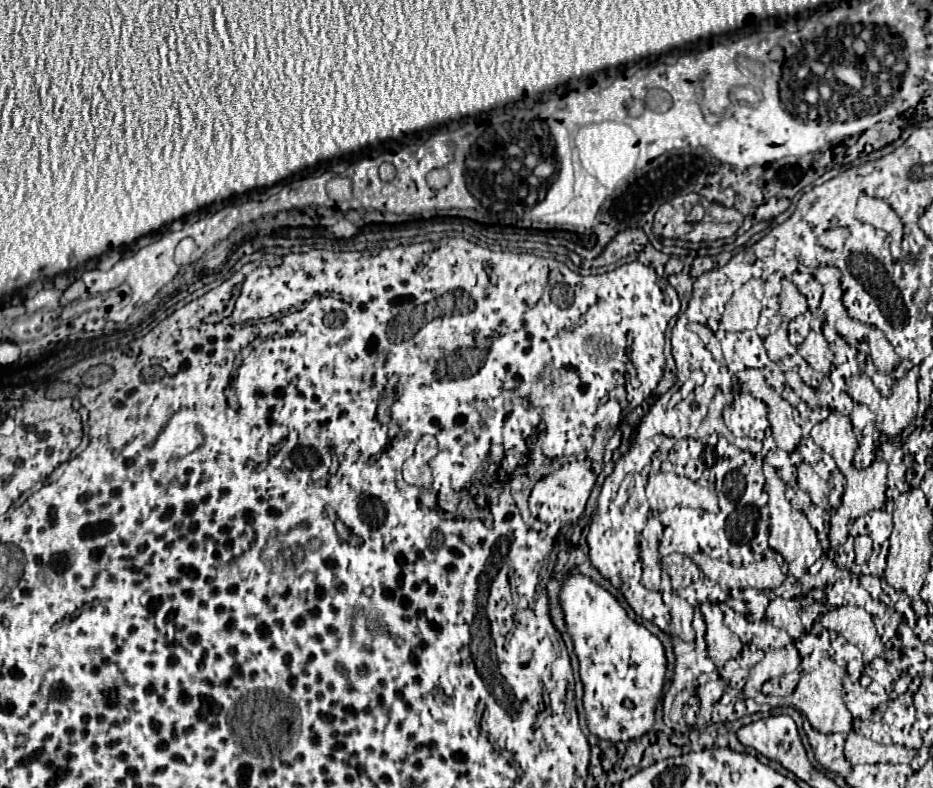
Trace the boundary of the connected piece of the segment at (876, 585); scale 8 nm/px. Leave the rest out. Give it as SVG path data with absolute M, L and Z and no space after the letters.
M867 575L860 577L860 583L870 593L873 599L883 602L887 607L894 606L894 603L881 589L879 579L871 575Z

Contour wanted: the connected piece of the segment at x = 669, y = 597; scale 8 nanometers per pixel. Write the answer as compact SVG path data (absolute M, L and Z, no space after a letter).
M675 591L663 592L662 599L670 611L671 622L675 635L685 642L695 639L695 630L692 627L694 610L685 599Z

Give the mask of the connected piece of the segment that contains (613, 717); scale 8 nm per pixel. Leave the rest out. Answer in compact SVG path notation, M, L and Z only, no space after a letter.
M581 573L569 575L565 579L561 589L561 605L581 665L579 673L585 689L583 705L587 713L589 731L599 739L607 739L613 743L627 742L648 733L655 723L655 707L662 695L665 673L667 673L667 659L661 641L643 625L629 619L625 609L609 591L605 591L603 587L599 587L595 581L591 581Z

